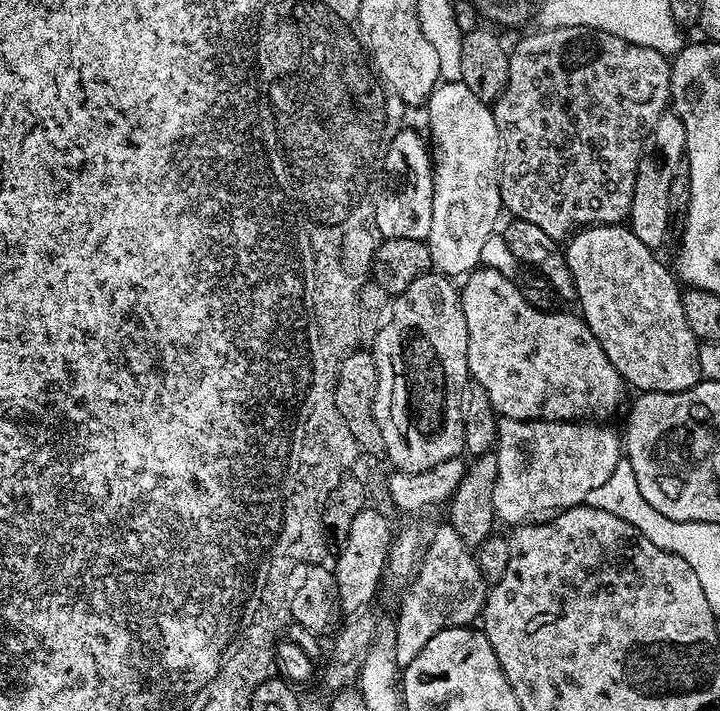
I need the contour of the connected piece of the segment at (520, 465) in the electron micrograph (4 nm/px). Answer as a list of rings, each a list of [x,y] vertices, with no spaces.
[[[501,419],[496,426],[496,440],[494,451],[498,458],[498,476],[502,476],[502,486],[494,486],[492,495],[492,511],[495,519],[500,520],[507,526],[519,526],[529,522],[539,521],[541,518],[547,518],[557,512],[562,512],[566,508],[577,508],[579,504],[585,503],[590,494],[590,490],[602,486],[610,474],[614,474],[614,466],[622,459],[622,436],[615,432],[612,426],[601,426],[596,422],[569,422],[566,420],[506,420]]]

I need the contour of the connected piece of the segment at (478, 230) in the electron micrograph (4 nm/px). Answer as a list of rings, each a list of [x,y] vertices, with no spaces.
[[[440,82],[426,101],[428,124],[432,127],[430,152],[434,157],[432,170],[432,221],[426,241],[432,259],[432,268],[441,276],[467,277],[480,264],[482,246],[486,238],[497,231],[496,219],[502,213],[500,203],[500,131],[494,122],[489,105],[483,104],[464,84]]]

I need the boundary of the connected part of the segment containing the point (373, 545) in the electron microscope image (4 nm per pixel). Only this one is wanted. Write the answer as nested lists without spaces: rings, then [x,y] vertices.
[[[365,506],[354,517],[350,525],[350,532],[344,544],[338,548],[340,557],[334,563],[334,575],[336,578],[336,598],[341,609],[351,614],[367,609],[368,603],[376,596],[380,588],[380,578],[386,574],[388,563],[388,549],[392,540],[387,520],[379,510],[372,506]]]

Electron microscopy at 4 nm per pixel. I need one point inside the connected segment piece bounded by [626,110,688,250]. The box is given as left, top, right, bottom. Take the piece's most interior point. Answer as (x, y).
(651, 206)

